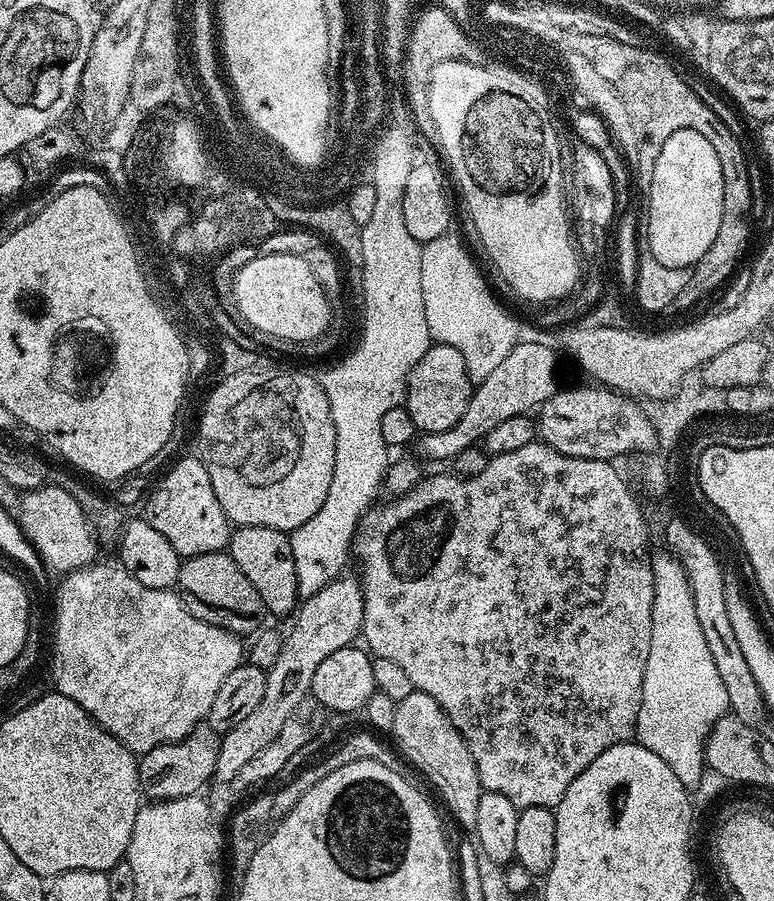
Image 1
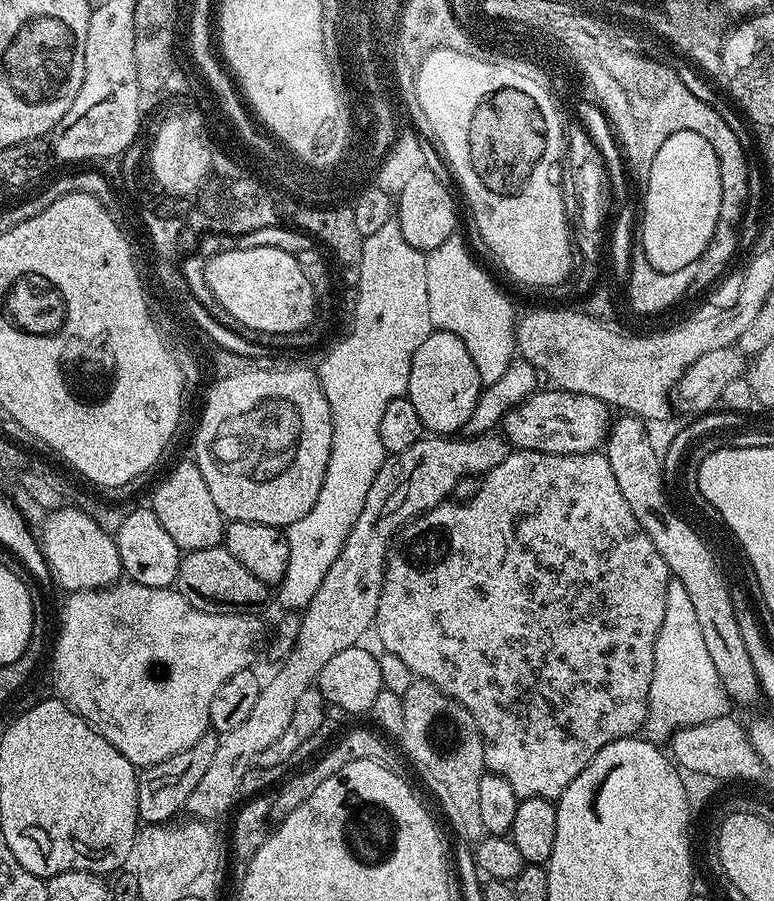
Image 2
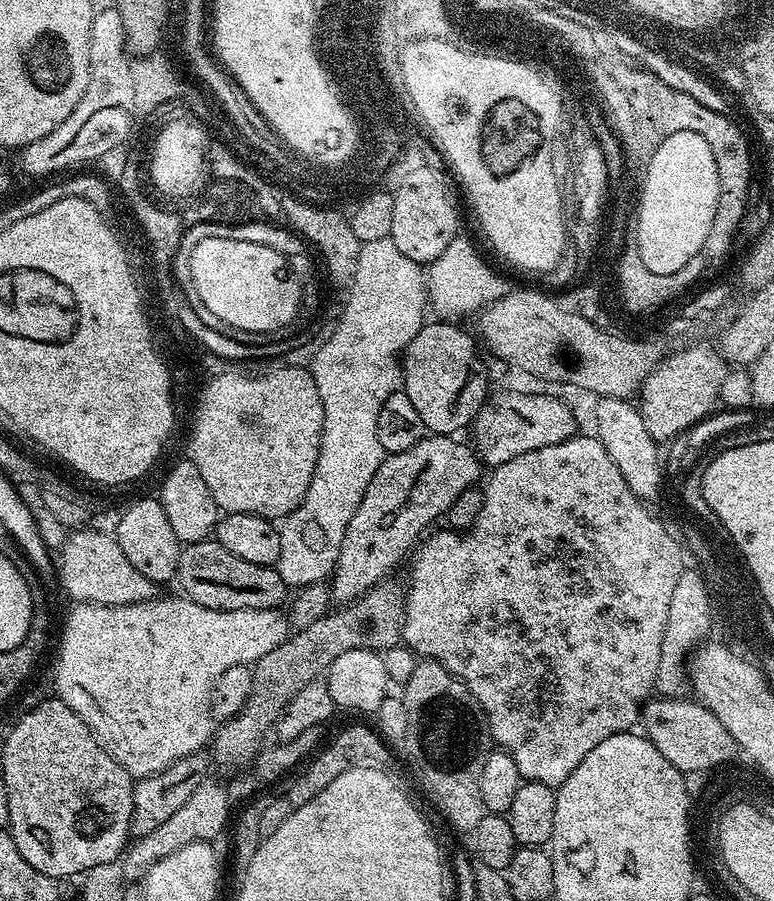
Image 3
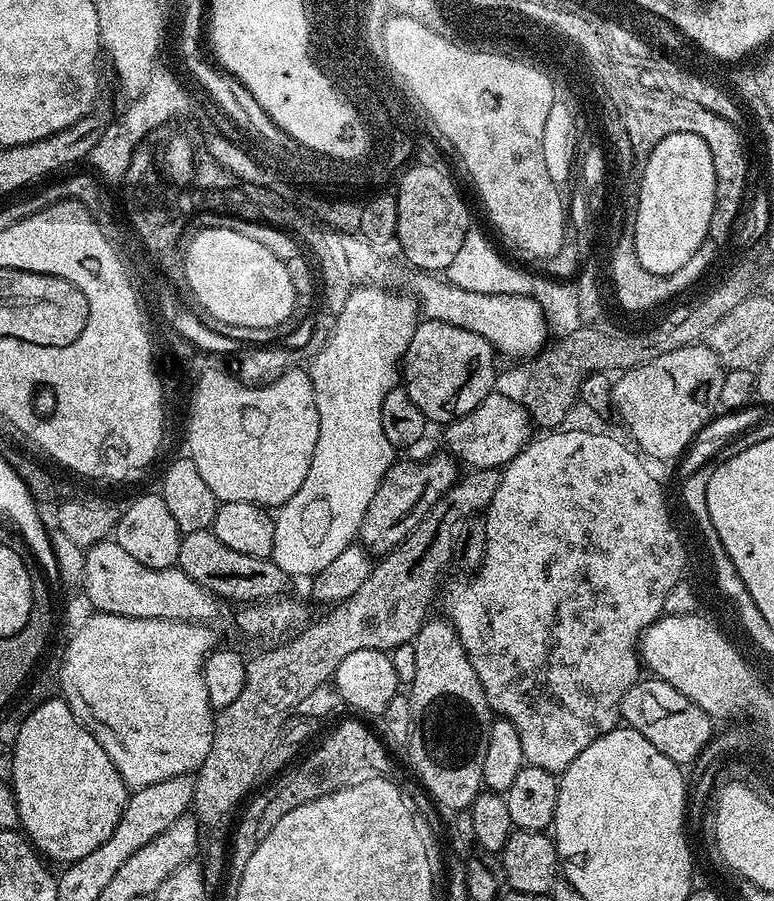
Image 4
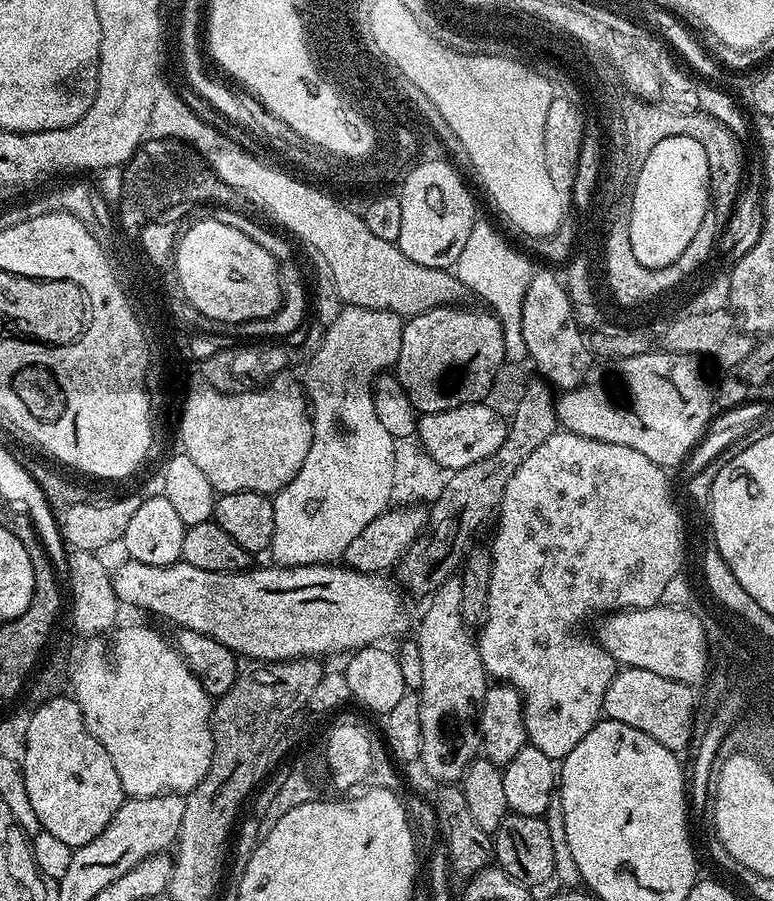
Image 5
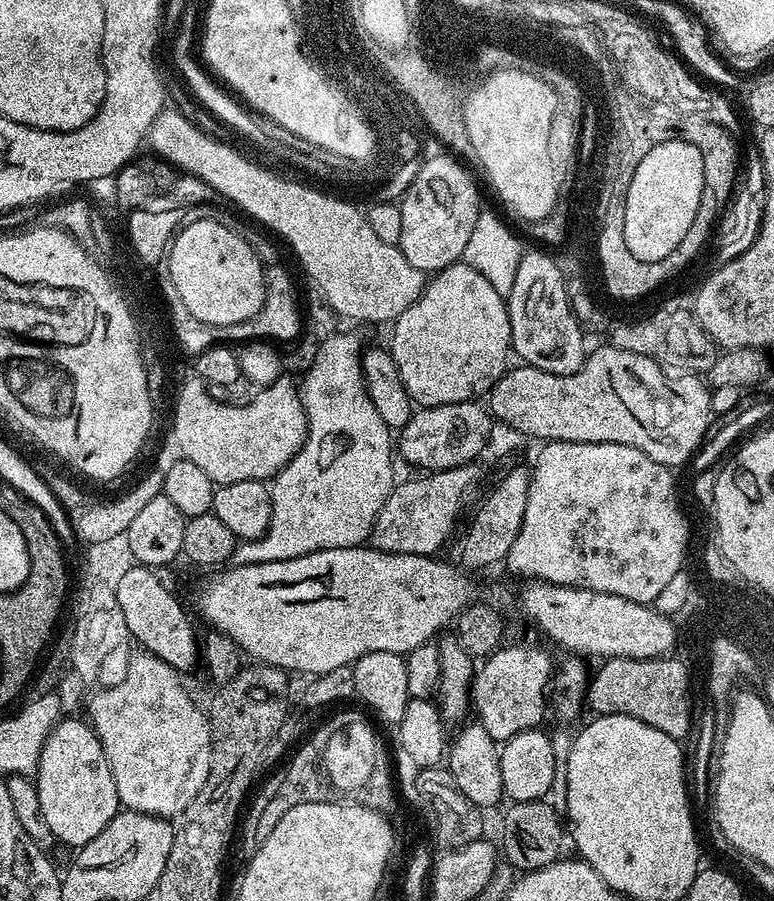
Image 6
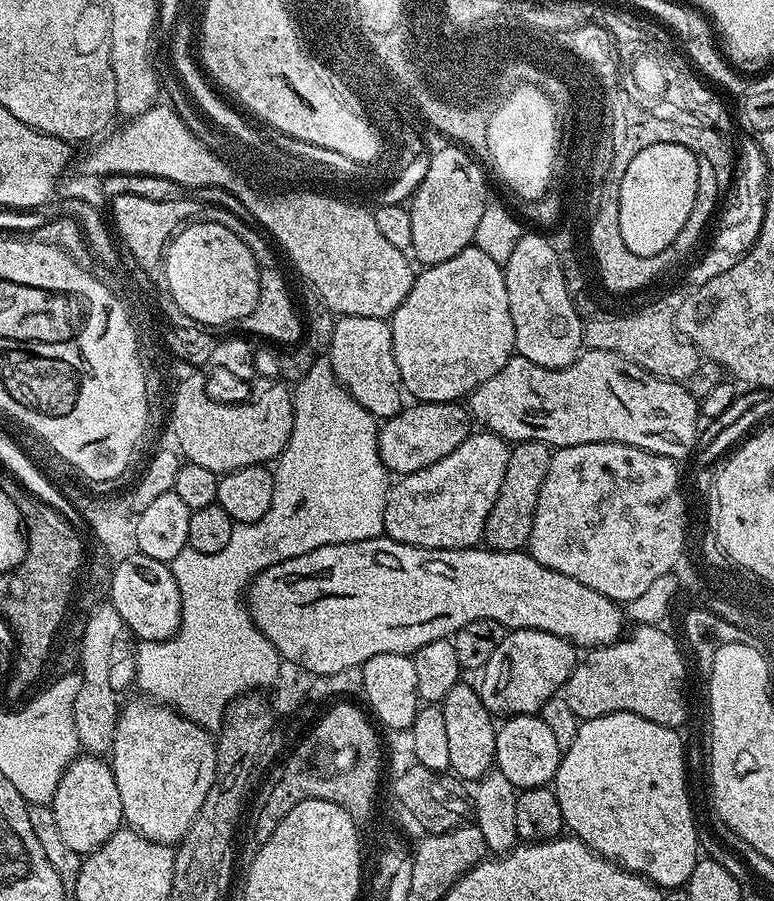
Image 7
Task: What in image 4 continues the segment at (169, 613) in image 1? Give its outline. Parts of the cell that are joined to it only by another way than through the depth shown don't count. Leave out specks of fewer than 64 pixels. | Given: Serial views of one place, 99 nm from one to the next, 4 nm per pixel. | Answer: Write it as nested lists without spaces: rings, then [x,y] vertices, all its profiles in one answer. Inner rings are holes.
[[[109,612],[92,614],[85,624],[76,628],[79,635],[72,643],[67,663],[64,664],[64,686],[67,688],[68,698],[65,700],[72,713],[80,719],[81,724],[91,732],[93,738],[106,750],[114,766],[120,771],[120,777],[129,789],[145,788],[154,782],[162,782],[166,778],[174,778],[185,774],[195,773],[202,766],[206,754],[210,754],[212,745],[212,726],[214,723],[214,709],[208,701],[208,691],[204,681],[204,663],[209,652],[217,647],[218,640],[211,632],[209,625],[204,622],[189,622],[187,620],[159,620],[158,618],[130,618],[129,616],[115,616]]]

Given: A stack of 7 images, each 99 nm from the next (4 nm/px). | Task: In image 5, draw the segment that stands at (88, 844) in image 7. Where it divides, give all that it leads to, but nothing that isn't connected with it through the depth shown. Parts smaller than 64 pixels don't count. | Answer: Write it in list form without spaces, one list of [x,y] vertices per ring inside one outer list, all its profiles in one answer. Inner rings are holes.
[[[55,698],[53,703],[38,710],[36,720],[30,721],[30,731],[22,740],[22,746],[26,794],[30,794],[30,806],[34,814],[38,814],[41,829],[45,833],[48,831],[58,843],[65,844],[68,850],[81,848],[86,842],[98,838],[98,834],[106,830],[106,822],[114,818],[118,806],[124,804],[126,797],[118,770],[114,770],[114,762],[110,762],[110,754],[106,754],[104,747],[84,727],[78,706],[68,698]]]

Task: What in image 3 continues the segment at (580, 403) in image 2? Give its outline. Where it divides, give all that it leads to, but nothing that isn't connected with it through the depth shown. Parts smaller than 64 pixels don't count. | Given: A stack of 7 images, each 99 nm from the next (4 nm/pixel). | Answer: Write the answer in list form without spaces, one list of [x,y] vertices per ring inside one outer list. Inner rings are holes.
[[[500,392],[495,396],[496,393],[484,401],[483,406],[480,407],[480,413],[470,428],[476,455],[485,465],[505,464],[518,454],[526,454],[530,450],[542,450],[542,446],[554,446],[558,442],[566,442],[571,436],[577,435],[575,414],[556,396],[543,396],[540,392]]]

